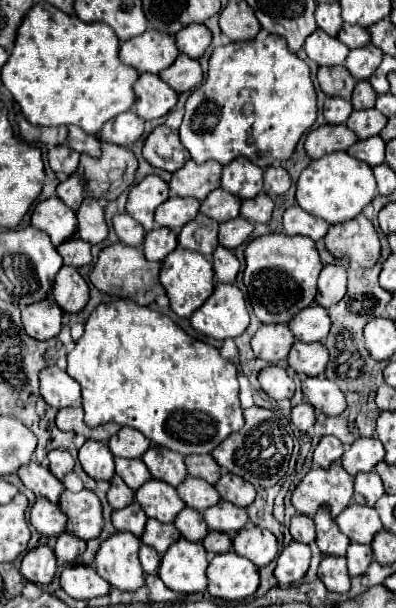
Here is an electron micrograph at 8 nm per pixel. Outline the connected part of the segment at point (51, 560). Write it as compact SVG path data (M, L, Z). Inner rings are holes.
M40 545L26 553L20 567L24 579L36 585L48 585L56 573L56 555L48 545Z

